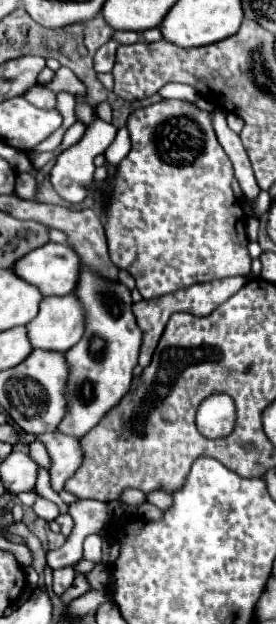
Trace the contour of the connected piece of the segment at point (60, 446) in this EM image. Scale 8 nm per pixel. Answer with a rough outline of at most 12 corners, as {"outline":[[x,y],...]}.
{"outline":[[62,433],[26,435],[24,443],[40,439],[50,455],[50,485],[78,469],[82,449],[78,439]]}

